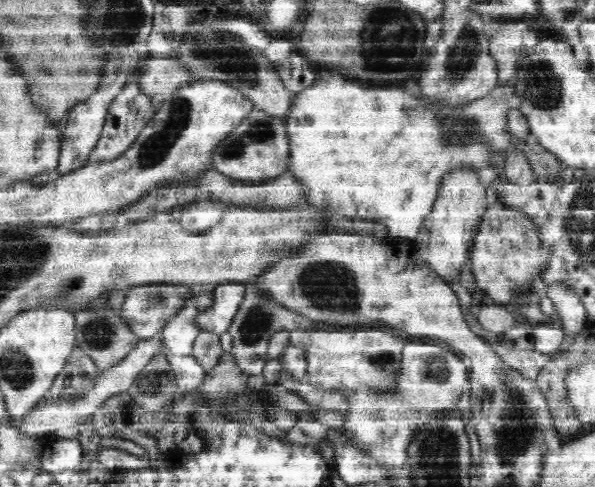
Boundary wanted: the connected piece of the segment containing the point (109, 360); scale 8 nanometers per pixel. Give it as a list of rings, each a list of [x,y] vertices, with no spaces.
[[[109,301],[96,302],[75,312],[75,345],[94,359],[98,368],[103,369],[117,363],[141,341],[140,335],[124,319],[122,308],[114,308]]]

